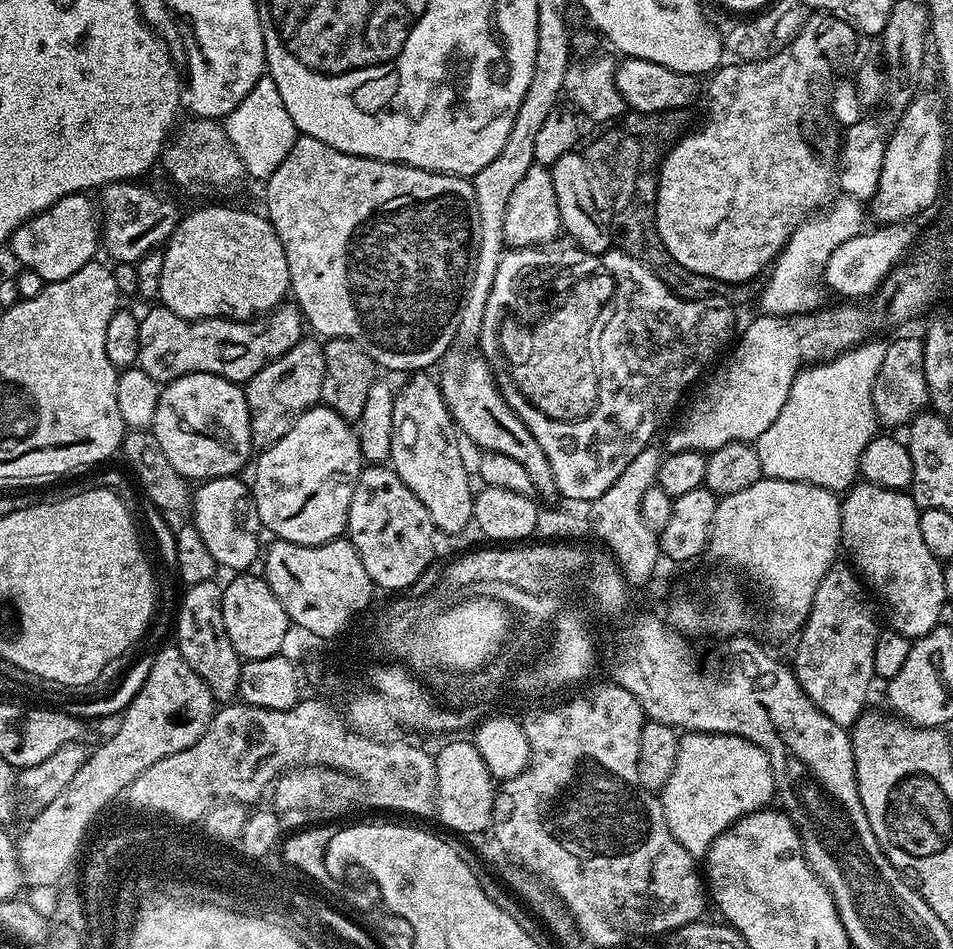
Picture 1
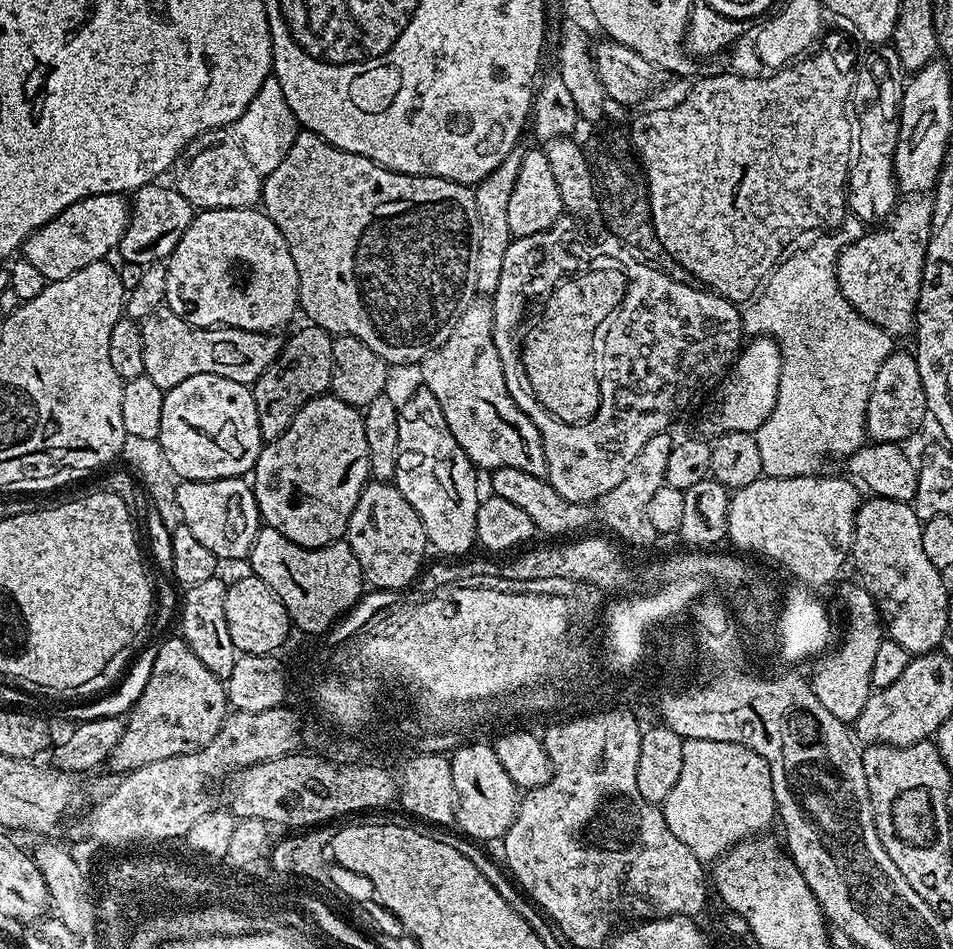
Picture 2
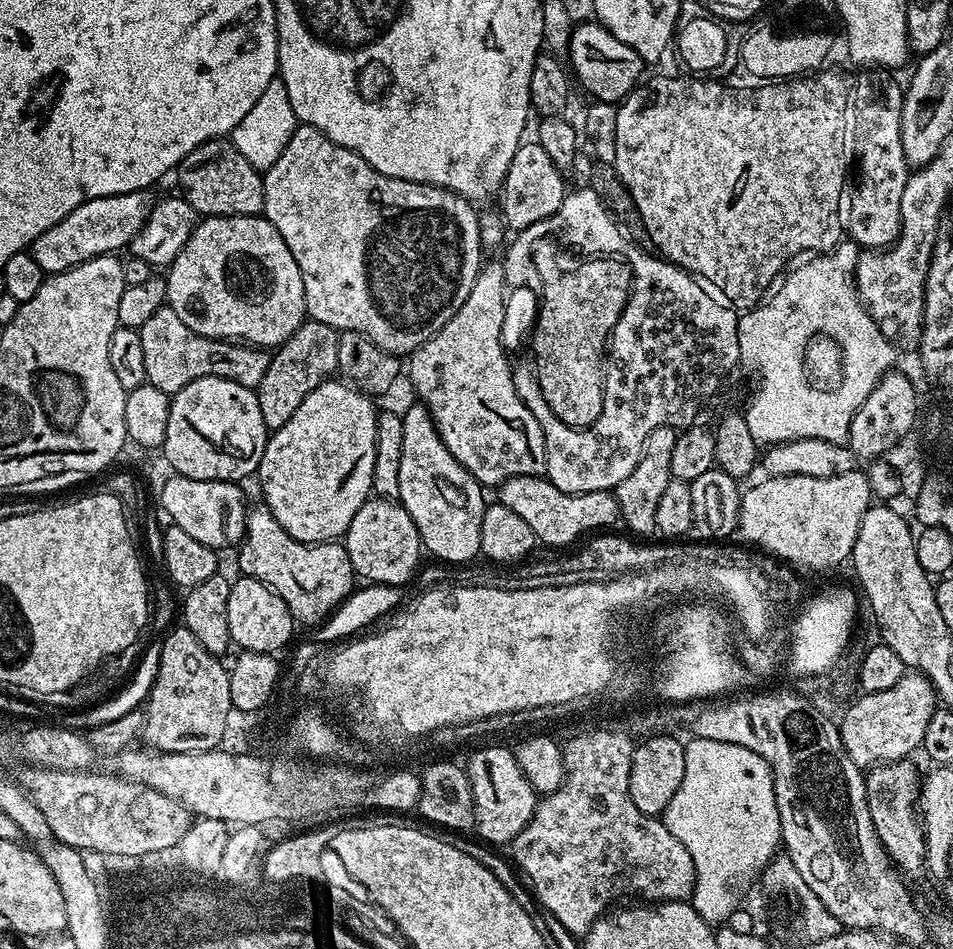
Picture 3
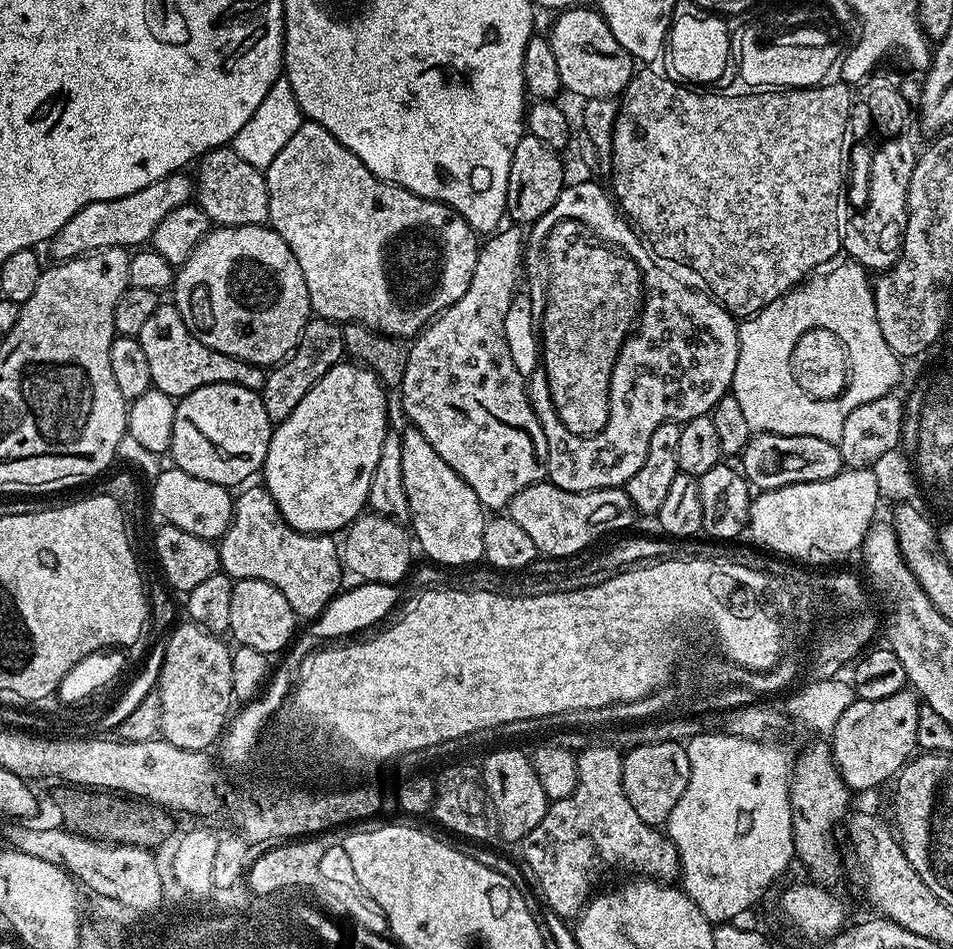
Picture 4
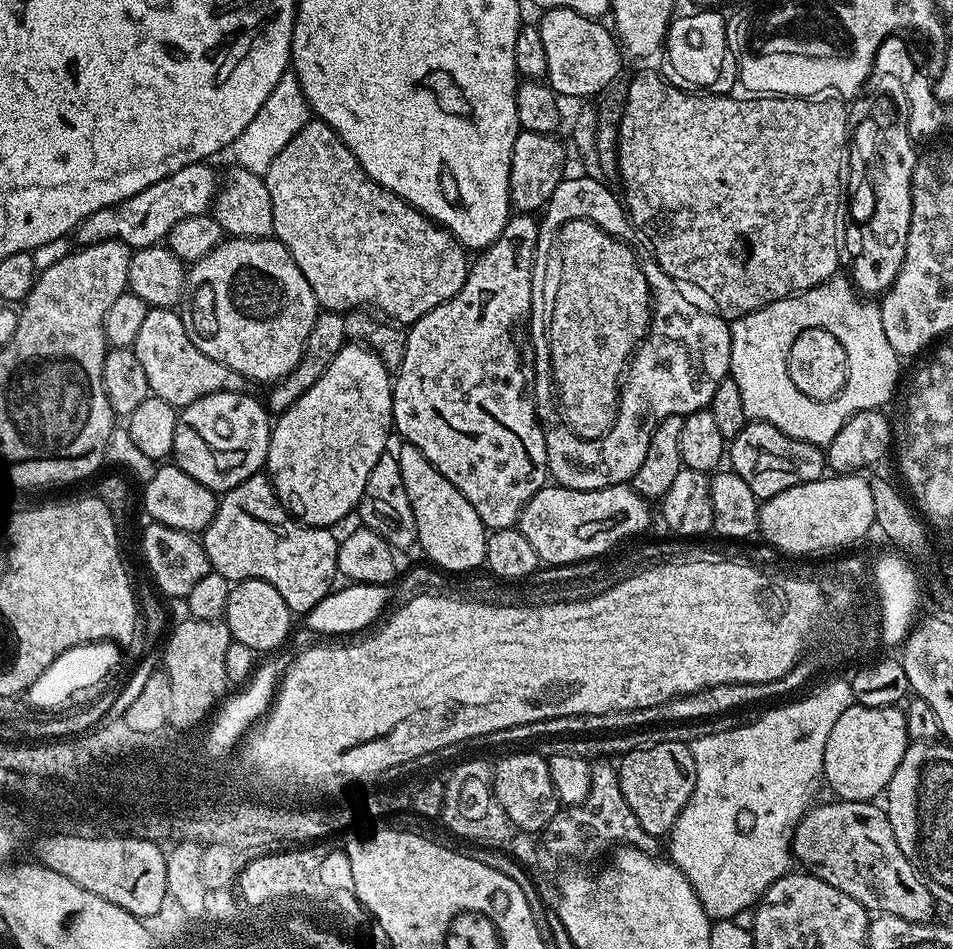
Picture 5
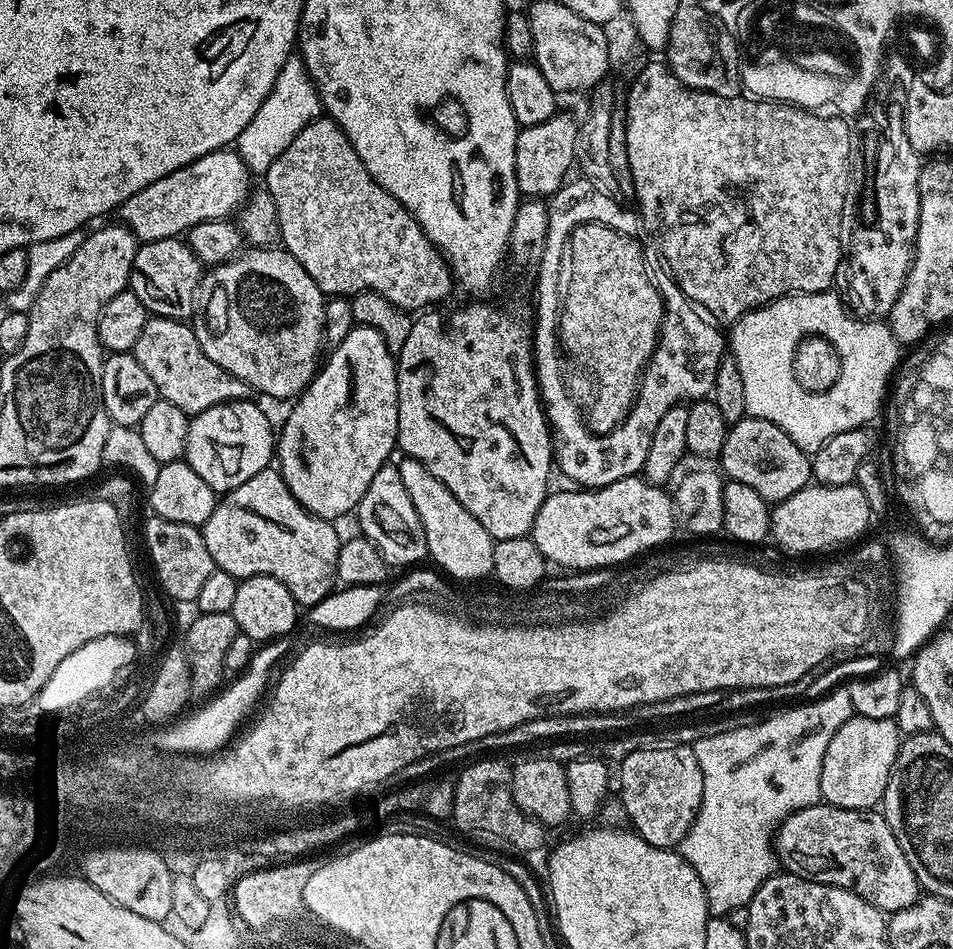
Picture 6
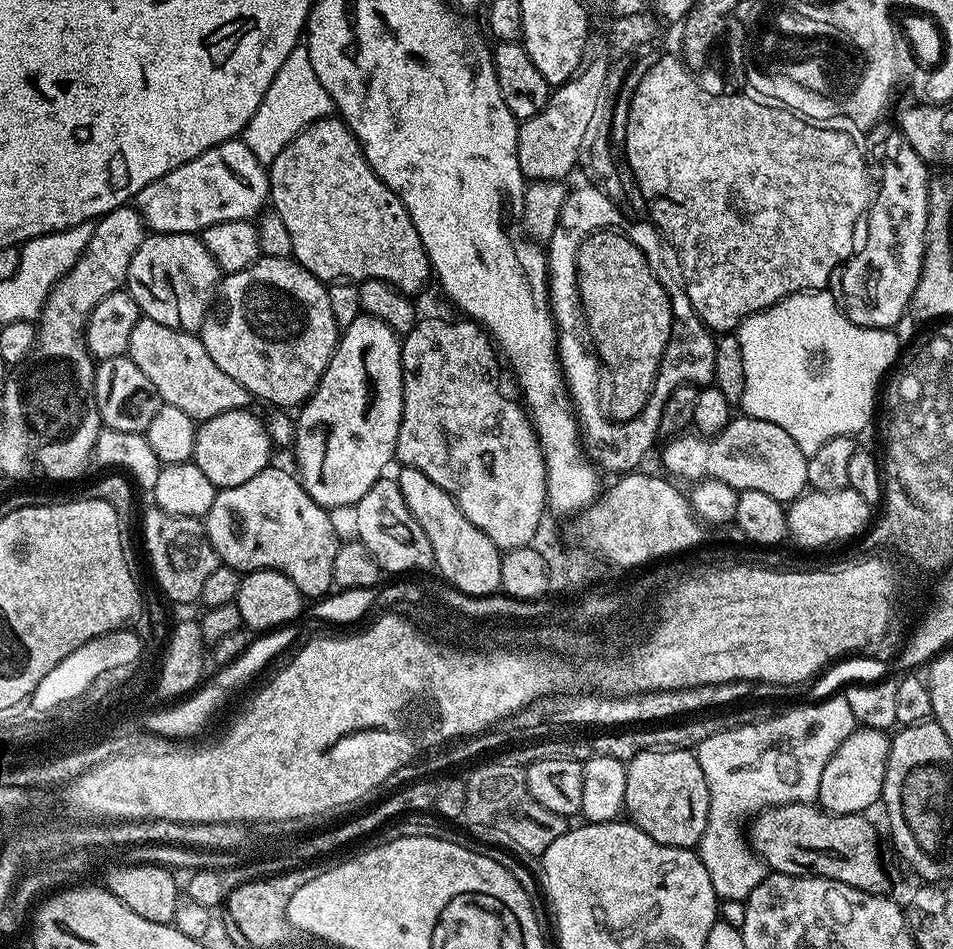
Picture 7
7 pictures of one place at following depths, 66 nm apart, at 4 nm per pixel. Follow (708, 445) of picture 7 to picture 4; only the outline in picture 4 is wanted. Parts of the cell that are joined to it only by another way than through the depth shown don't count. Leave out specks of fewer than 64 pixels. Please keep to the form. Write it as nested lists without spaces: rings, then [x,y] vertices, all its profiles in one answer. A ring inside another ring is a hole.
[[[757,432],[748,439],[747,446],[738,457],[738,464],[744,479],[756,490],[781,488],[802,482],[822,482],[845,471],[842,454],[833,441],[769,432]]]

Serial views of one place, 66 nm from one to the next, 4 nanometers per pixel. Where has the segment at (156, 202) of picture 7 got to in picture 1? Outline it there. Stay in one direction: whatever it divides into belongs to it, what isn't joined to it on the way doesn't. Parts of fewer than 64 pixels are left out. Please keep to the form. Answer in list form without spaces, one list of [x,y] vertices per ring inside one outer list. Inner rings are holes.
[[[75,192],[66,198],[58,198],[54,206],[50,206],[44,212],[39,212],[34,218],[30,218],[18,230],[14,230],[10,241],[10,249],[16,255],[18,265],[25,269],[34,271],[41,276],[45,282],[70,278],[70,274],[78,274],[82,266],[93,263],[97,259],[96,251],[102,248],[102,212],[95,199],[91,195]]]

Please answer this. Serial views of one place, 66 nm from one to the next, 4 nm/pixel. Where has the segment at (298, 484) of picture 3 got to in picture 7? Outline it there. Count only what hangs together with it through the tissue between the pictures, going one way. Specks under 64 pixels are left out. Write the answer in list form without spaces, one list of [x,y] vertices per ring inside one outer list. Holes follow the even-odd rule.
[[[367,314],[354,318],[354,322],[350,322],[350,326],[341,331],[340,339],[336,342],[334,354],[330,358],[330,362],[326,366],[318,386],[312,392],[312,397],[304,401],[299,409],[299,412],[301,411],[300,417],[298,415],[295,417],[294,449],[296,448],[296,464],[300,467],[298,479],[306,490],[306,494],[310,494],[310,498],[314,498],[314,502],[320,504],[323,508],[329,510],[335,510],[335,508],[351,509],[362,498],[362,494],[366,494],[366,490],[370,490],[370,486],[374,486],[374,482],[387,473],[384,471],[387,470],[388,463],[393,463],[396,454],[396,439],[398,438],[398,430],[402,422],[402,402],[404,401],[401,343],[401,337],[397,336],[394,330],[390,330],[390,326],[386,326],[386,322],[382,322],[378,318]]]

